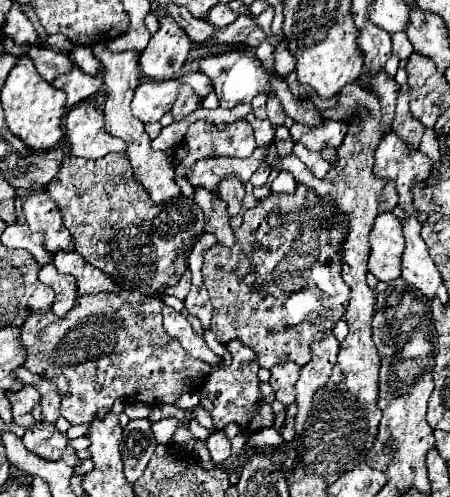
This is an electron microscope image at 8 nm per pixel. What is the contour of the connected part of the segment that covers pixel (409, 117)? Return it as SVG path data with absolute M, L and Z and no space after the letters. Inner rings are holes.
M409 84L401 86L399 98L397 98L397 114L393 120L393 130L399 134L399 138L407 140L413 148L419 148L423 124L409 110Z

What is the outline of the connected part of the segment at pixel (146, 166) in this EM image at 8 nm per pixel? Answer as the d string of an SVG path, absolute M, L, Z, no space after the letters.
M93 46L93 54L99 58L101 62L101 76L103 76L103 92L105 92L105 104L103 104L103 112L105 112L105 126L107 130L117 136L123 138L127 142L127 150L125 154L129 156L129 162L133 166L135 178L145 186L145 190L151 194L153 202L165 202L171 198L179 196L179 186L175 184L175 170L169 166L165 152L157 152L151 148L151 138L147 136L143 122L139 118L133 116L129 104L131 98L135 94L135 88L141 84L141 72L139 72L139 52L131 50L131 52L121 52L115 54L111 50L107 50L105 46Z

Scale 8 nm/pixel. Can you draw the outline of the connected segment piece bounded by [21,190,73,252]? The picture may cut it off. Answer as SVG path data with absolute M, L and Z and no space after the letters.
M35 190L23 198L23 214L31 230L45 232L45 246L49 252L73 250L71 232L63 224L63 216L45 190Z

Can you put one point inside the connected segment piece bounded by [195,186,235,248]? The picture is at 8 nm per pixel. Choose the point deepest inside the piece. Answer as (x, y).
(215, 209)

